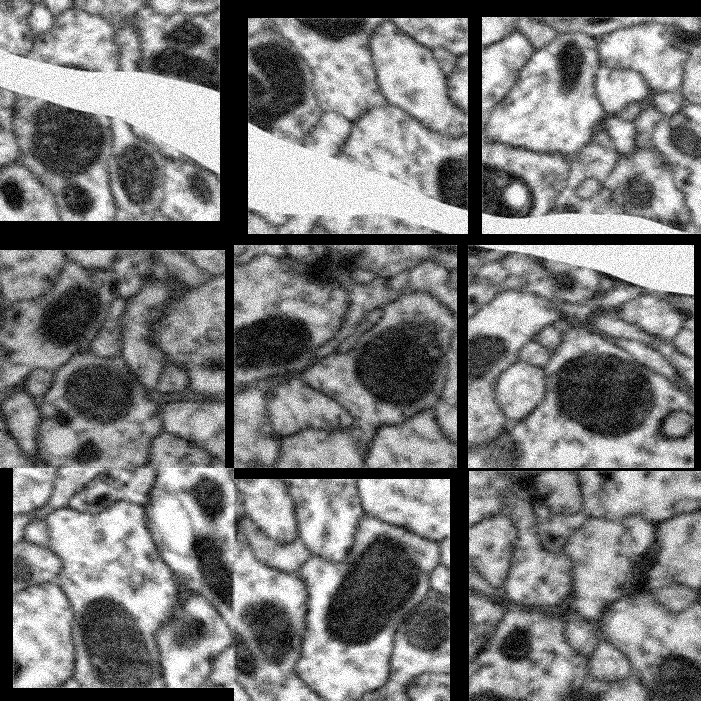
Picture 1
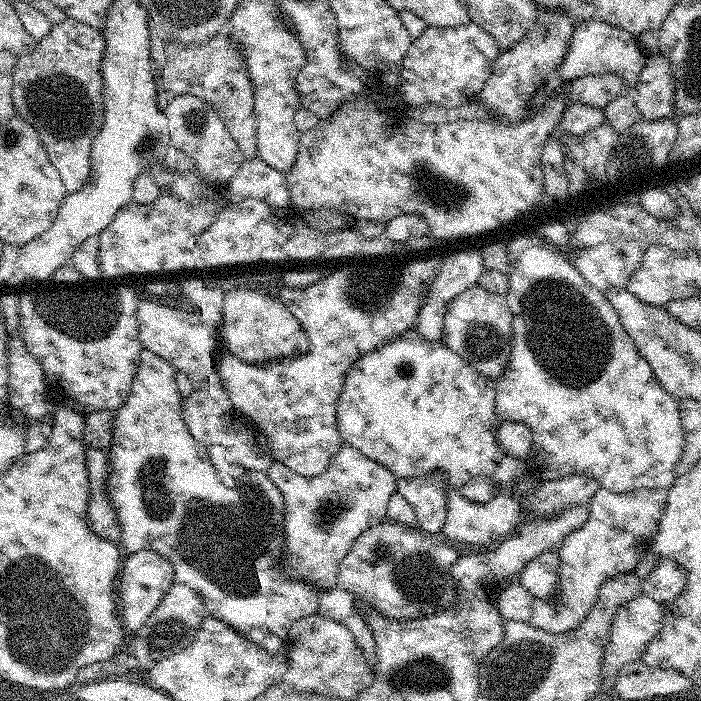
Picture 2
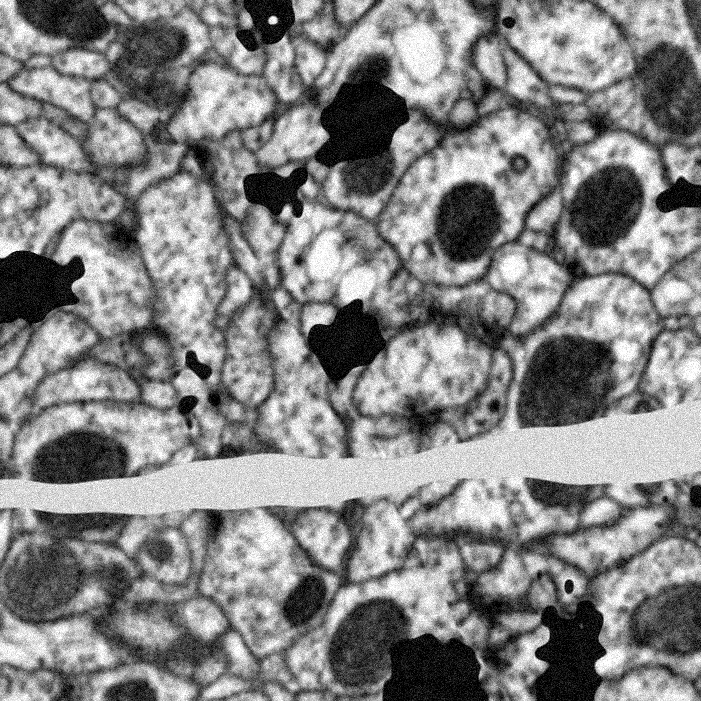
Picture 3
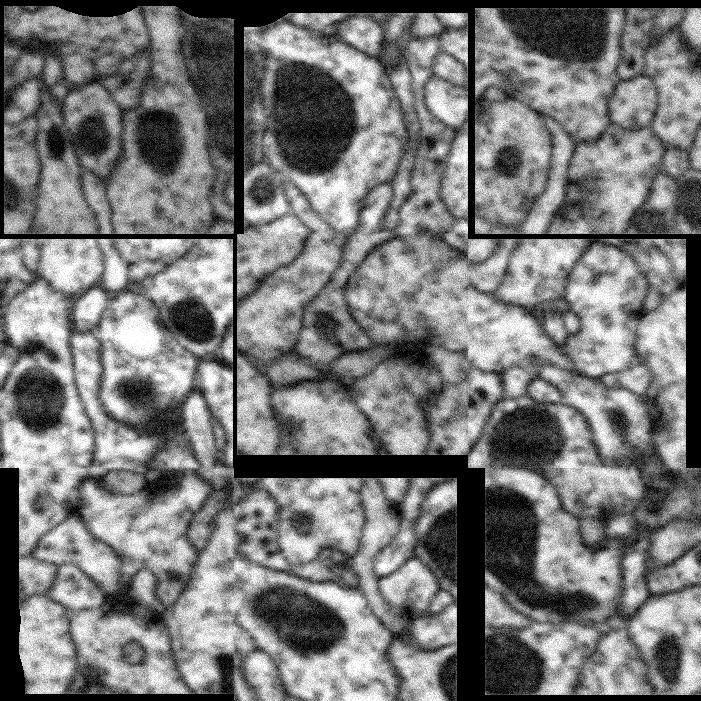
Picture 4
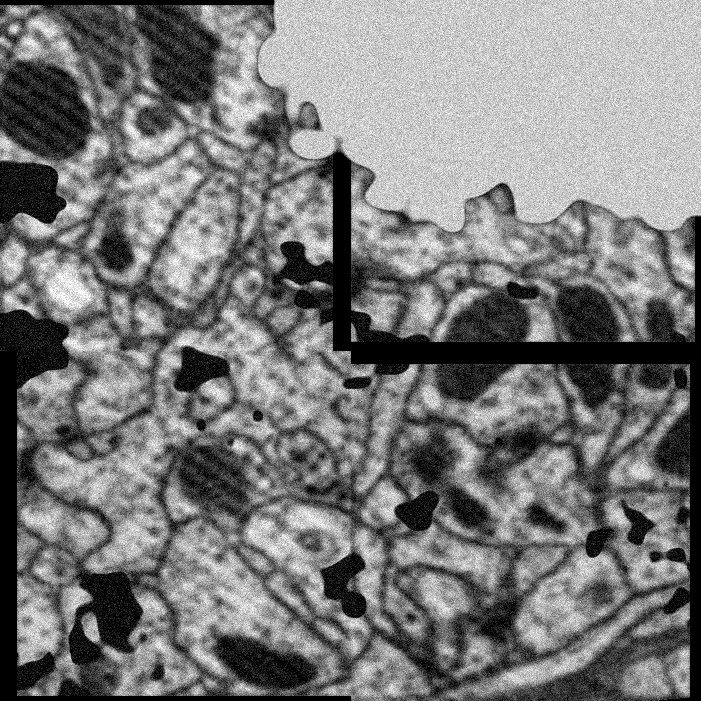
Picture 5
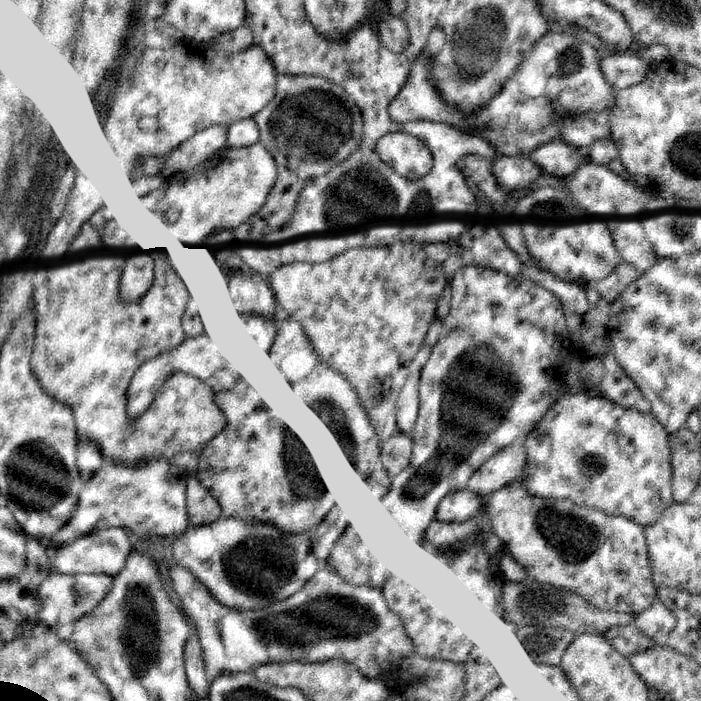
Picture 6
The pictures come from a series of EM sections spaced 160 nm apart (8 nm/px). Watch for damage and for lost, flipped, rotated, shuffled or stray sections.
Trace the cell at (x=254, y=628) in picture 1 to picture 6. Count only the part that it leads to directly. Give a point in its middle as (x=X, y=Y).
(x=220, y=193)

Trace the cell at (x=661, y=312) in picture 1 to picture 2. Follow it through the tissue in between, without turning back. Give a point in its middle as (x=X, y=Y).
(x=605, y=267)

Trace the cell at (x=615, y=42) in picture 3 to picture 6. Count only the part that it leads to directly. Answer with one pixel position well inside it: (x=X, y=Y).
(x=103, y=552)

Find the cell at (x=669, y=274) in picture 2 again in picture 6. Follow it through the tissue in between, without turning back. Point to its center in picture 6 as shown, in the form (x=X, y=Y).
(x=339, y=686)

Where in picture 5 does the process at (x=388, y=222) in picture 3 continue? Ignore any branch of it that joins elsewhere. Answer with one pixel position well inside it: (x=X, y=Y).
(x=543, y=499)

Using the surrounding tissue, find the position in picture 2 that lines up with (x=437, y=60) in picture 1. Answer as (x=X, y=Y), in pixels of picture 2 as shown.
(x=407, y=35)

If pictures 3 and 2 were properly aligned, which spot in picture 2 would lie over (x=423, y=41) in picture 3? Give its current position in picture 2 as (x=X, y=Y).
(x=605, y=403)

